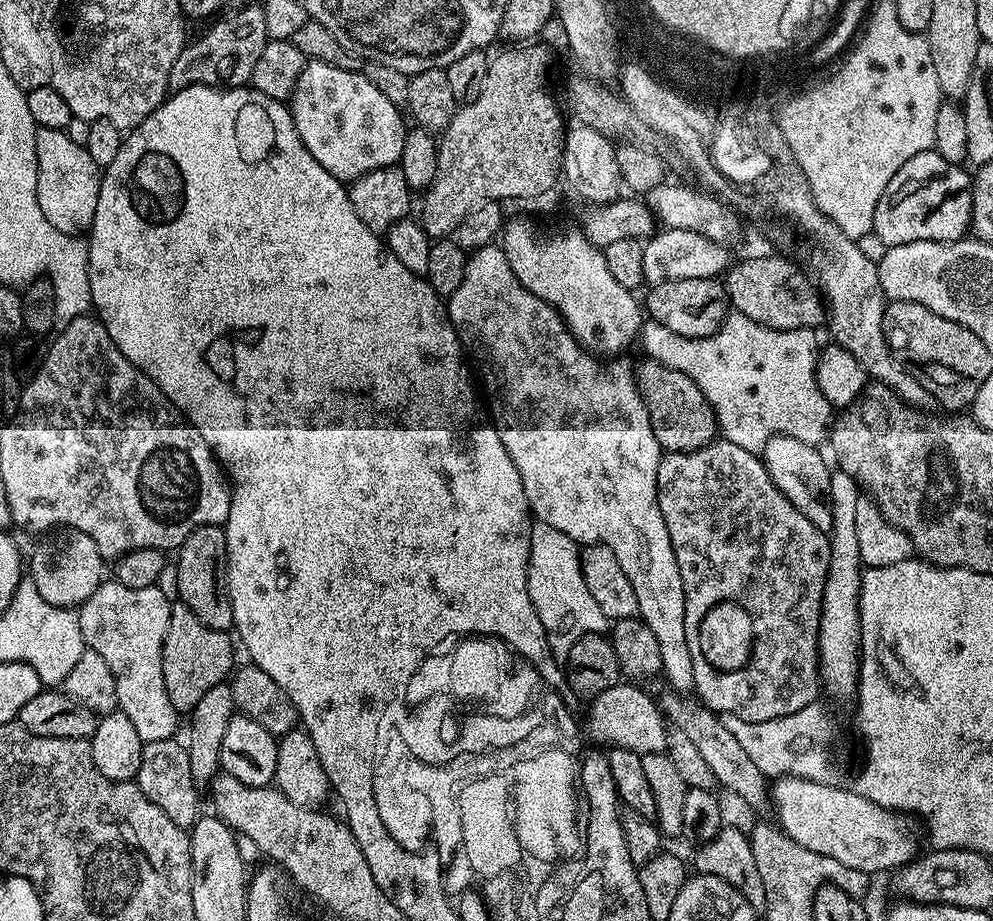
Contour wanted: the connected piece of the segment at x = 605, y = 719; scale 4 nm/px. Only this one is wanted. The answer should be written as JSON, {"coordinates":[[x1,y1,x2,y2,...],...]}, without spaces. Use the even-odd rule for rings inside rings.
{"coordinates":[[619,682,598,694,589,707,592,709,588,712,587,739,589,736,590,739,604,744,600,746,615,746,641,754,664,752,668,747,669,725,659,703,655,699,651,700,640,688,643,687,632,682]]}

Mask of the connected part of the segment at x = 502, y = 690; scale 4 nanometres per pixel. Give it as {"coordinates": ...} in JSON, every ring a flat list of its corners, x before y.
{"coordinates":[[464,638,454,647,453,656,444,660,432,660,424,664,419,676,411,681,412,700,421,700,429,694,452,696,456,700,469,700,482,706,486,713,496,708,518,710,536,692,536,680,540,676,525,656,519,656,502,640,495,638]]}

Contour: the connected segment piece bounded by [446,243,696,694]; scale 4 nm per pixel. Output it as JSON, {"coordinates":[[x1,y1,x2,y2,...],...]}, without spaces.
{"coordinates":[[495,243,487,244,484,248,473,251,468,257,468,265,464,271,462,282,458,286,458,290,454,290,454,294,447,297,446,300,446,315,452,322,452,329,456,332,456,336,460,339,460,347,464,349,467,359,476,363,476,372,480,375,480,380,484,383,484,388,488,391,488,396,492,399,492,416,490,412,490,422,496,428,498,438,502,438,502,446,506,446,506,454,510,454,510,462,514,462,514,466,518,466,518,478,522,482,522,490,526,490,526,498,528,499,528,507,531,515,537,521,546,526,554,526,554,530,562,530,571,540,576,541,581,546,589,544,605,544,610,546,610,550,614,550,614,558,618,558,618,563,622,565,622,574,626,574,626,578,630,578,630,586,634,586,634,598,638,598,639,619,644,621,646,626,650,626,650,631,654,633,654,638,658,638,658,651,662,654,662,666,660,667,663,679,668,679,667,687,677,694,688,694,696,687,694,682,694,662,690,658,690,646,686,646,686,602,684,601,684,587,682,586,682,574,678,570,678,558,674,558,674,550,670,542,670,534,666,530,666,522,662,518,662,510,658,506,658,466,662,449,658,438,654,438,654,430,650,426,650,414,646,410,646,402,640,397,640,391,636,388,636,377,634,375,633,361,620,360,624,358,612,358,605,362,603,359,597,358,593,353,581,348,580,341,572,337,568,327,564,325,564,319,560,317,555,310,546,302,542,302,542,298,538,298,534,294,530,294,530,290,526,290,526,286,522,286,522,282,518,282,518,278,514,274,514,270,510,270,510,262,506,258,503,247,497,246]]}

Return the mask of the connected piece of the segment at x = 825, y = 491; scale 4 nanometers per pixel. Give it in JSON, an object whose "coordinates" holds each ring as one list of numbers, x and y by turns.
{"coordinates":[[775,436,765,446,762,459,764,468,770,474,774,486,790,498,790,502,801,514,806,514,818,530,831,533,832,530,832,499,830,498,830,478,833,469,828,468,821,449,814,444,798,442,798,438]]}

